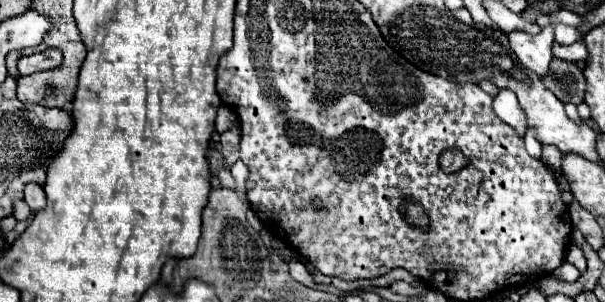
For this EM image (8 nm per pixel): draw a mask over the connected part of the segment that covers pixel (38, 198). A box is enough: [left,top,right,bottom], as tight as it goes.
[24,183,46,213]

